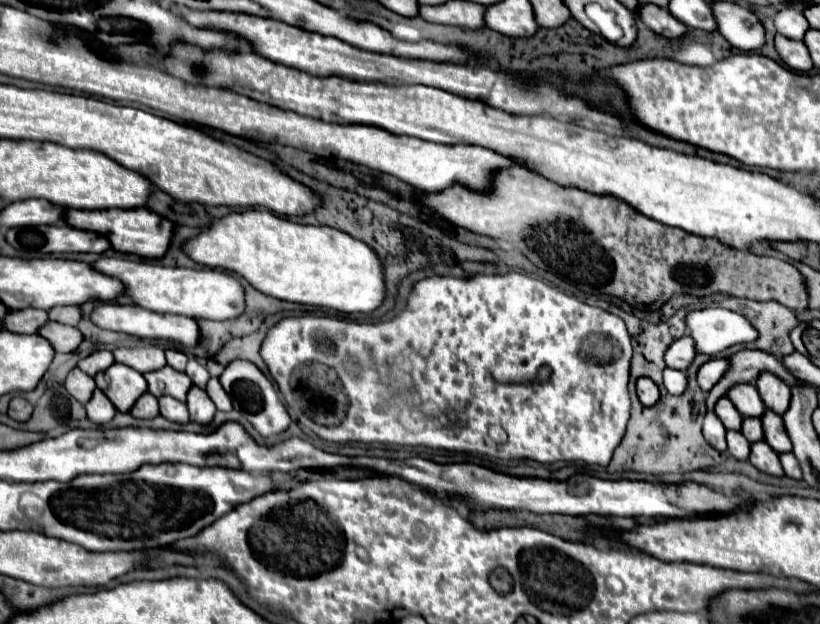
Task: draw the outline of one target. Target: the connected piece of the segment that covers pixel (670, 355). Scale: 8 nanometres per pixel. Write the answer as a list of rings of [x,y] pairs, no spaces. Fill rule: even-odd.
[[[683,336],[683,338],[679,338],[677,342],[673,342],[669,346],[669,350],[665,352],[665,362],[671,368],[687,370],[691,366],[691,362],[693,362],[695,356],[697,356],[695,342],[691,340],[691,336]]]

